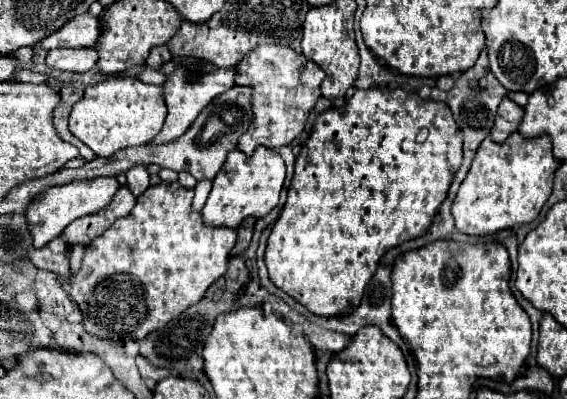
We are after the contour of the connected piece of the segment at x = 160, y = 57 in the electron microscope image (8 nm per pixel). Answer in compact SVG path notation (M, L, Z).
M158 46L158 48L154 48L152 52L150 52L150 58L146 60L146 64L152 68L152 70L160 70L160 66L162 64L166 64L166 62L170 62L170 52L168 52L168 48L166 46Z

